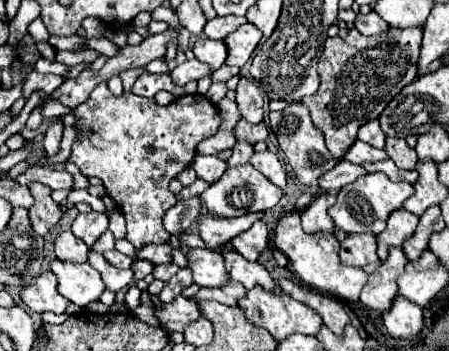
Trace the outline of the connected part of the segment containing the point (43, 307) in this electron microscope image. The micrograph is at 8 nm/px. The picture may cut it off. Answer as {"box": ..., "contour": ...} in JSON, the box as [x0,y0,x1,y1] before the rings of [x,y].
{"box":[21,272,69,314],"contour":[[[43,272],[33,284],[25,286],[21,290],[21,300],[33,312],[63,314],[69,306],[69,300],[57,292],[57,276],[53,276],[53,272]]]}

